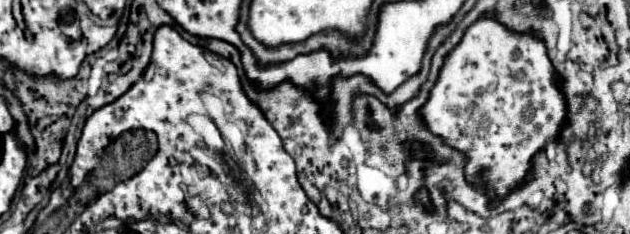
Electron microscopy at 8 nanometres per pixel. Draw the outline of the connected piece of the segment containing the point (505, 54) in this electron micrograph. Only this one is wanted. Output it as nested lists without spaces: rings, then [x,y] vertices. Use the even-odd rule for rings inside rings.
[[[480,18],[466,30],[462,42],[452,50],[452,56],[444,64],[420,114],[434,134],[444,136],[452,148],[468,154],[466,178],[478,186],[486,180],[494,190],[494,196],[502,198],[530,172],[530,158],[542,146],[556,142],[560,136],[560,128],[566,118],[566,100],[554,82],[556,72],[546,56],[544,44],[536,40],[534,34],[512,34],[496,20]]]

